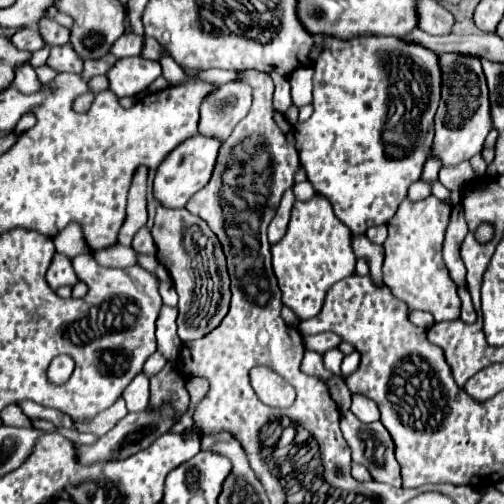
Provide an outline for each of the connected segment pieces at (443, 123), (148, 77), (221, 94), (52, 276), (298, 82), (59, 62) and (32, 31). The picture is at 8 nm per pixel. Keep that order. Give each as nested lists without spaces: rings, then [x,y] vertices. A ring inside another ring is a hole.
[[[440,54],[440,70],[444,70],[442,98],[436,112],[436,134],[432,150],[438,154],[444,166],[470,160],[474,154],[480,154],[488,132],[494,128],[490,118],[490,100],[486,78],[476,56],[462,54]]]
[[[140,56],[120,58],[106,74],[110,84],[108,90],[112,90],[118,98],[136,96],[144,92],[160,76],[160,72],[162,68],[158,62],[150,62]]]
[[[244,82],[222,84],[218,92],[210,94],[202,102],[198,132],[218,136],[224,142],[234,130],[234,126],[248,114],[250,106],[252,106],[252,86]]]
[[[56,252],[54,258],[52,258],[52,264],[48,268],[46,280],[48,280],[52,290],[56,290],[58,286],[74,286],[78,282],[78,276],[76,276],[76,272],[72,268],[70,258]]]
[[[300,66],[290,76],[288,82],[292,86],[292,102],[298,108],[312,102],[312,66]]]
[[[66,44],[66,46],[54,46],[54,48],[50,50],[50,56],[48,56],[46,66],[50,66],[50,68],[56,70],[56,72],[74,72],[74,74],[80,74],[80,70],[82,70],[82,60],[80,60],[80,56],[72,50],[72,46]]]
[[[26,26],[26,28],[20,28],[12,38],[12,44],[20,50],[28,50],[28,52],[36,52],[40,48],[44,48],[44,40],[38,32],[38,28],[34,26]]]

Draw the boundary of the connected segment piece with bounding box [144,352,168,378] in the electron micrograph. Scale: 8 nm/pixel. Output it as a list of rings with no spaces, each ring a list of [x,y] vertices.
[[[154,352],[148,360],[146,360],[146,364],[144,364],[144,374],[150,378],[152,374],[156,374],[156,372],[160,372],[164,366],[166,366],[166,358],[160,354],[160,352]]]

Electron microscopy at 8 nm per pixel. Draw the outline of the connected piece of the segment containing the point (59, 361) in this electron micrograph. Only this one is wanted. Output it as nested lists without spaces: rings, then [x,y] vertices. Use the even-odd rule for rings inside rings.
[[[56,356],[48,368],[48,380],[52,384],[64,384],[74,370],[74,362],[68,356]]]

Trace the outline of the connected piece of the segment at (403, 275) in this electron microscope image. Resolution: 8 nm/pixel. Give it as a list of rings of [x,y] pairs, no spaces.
[[[434,196],[420,202],[404,200],[398,212],[388,220],[388,238],[384,242],[384,284],[392,294],[404,300],[412,310],[424,310],[434,316],[436,322],[460,318],[460,298],[456,284],[452,282],[448,268],[442,260],[442,242],[450,218],[450,206]]]

